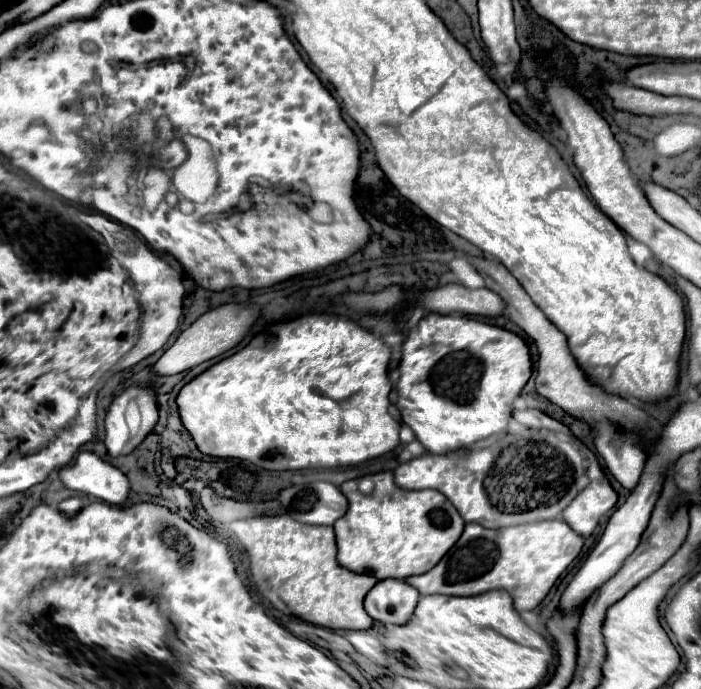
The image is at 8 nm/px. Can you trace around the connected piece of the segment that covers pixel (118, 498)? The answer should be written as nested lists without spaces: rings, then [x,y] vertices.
[[[81,452],[71,466],[59,470],[59,476],[69,490],[83,492],[89,498],[97,498],[107,504],[121,506],[131,496],[127,476],[93,452]]]

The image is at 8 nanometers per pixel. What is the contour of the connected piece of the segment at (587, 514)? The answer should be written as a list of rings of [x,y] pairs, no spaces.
[[[591,452],[589,460],[589,486],[577,494],[577,498],[567,506],[563,520],[581,536],[589,536],[599,518],[605,516],[617,504],[617,492],[609,484],[603,468],[599,466],[597,456]]]

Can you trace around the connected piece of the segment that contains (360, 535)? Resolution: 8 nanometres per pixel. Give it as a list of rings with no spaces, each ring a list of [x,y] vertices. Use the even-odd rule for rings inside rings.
[[[379,472],[369,474],[365,480],[373,482],[373,490],[369,494],[363,494],[359,490],[361,478],[347,480],[339,488],[349,500],[349,510],[343,518],[335,522],[335,534],[337,534],[337,560],[347,570],[359,572],[359,574],[373,574],[377,580],[387,578],[409,578],[415,574],[423,574],[425,570],[431,570],[457,542],[461,536],[465,522],[455,510],[455,506],[437,490],[403,490],[393,482],[393,472]]]

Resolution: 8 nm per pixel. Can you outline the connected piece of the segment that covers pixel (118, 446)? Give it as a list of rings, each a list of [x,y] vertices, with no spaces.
[[[129,386],[123,394],[119,394],[105,416],[105,446],[107,446],[107,454],[111,458],[117,456],[127,456],[131,454],[143,440],[145,436],[153,430],[153,426],[157,424],[157,404],[155,404],[155,390],[151,388],[143,388],[143,386]]]

